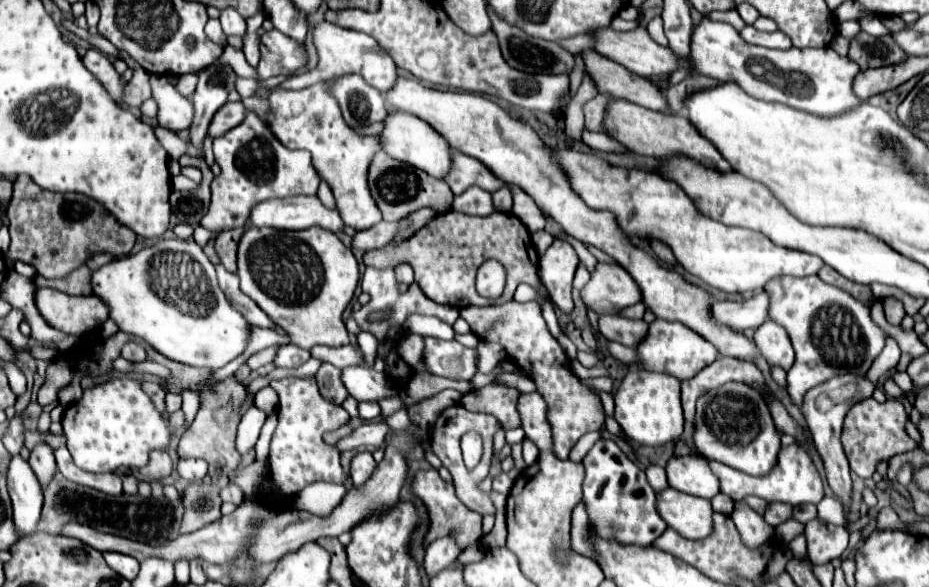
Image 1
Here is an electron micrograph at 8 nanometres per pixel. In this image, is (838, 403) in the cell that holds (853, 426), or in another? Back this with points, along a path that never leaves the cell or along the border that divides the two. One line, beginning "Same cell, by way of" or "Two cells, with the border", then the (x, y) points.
Two cells, with the border (851, 472), (849, 461), (844, 453), (841, 442), (843, 424), (849, 410), (858, 401), (863, 401), (872, 396)

